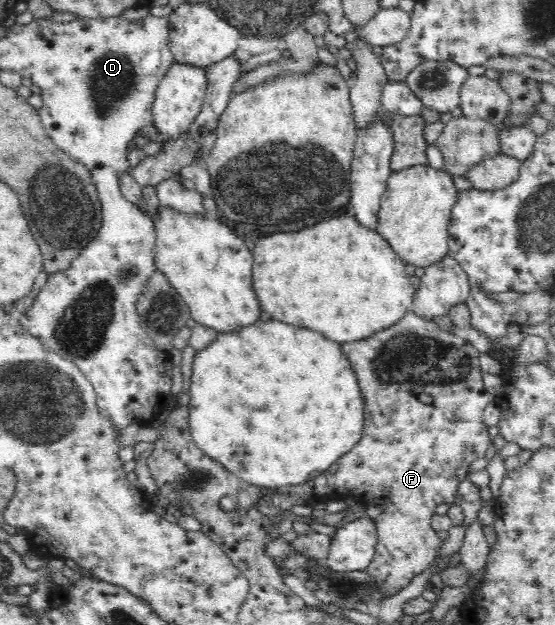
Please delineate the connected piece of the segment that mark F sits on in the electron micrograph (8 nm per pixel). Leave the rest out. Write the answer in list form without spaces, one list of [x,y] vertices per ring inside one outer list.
[[[413,311],[407,312],[398,323],[365,339],[341,343],[341,349],[357,375],[365,407],[359,441],[323,473],[297,485],[273,488],[271,494],[297,497],[304,505],[313,505],[311,497],[327,501],[343,499],[347,495],[358,499],[365,508],[369,505],[379,507],[381,515],[374,520],[377,527],[374,559],[366,571],[384,588],[387,598],[407,587],[439,555],[443,542],[432,527],[435,509],[440,503],[454,503],[459,485],[470,473],[471,463],[485,457],[491,447],[483,411],[494,397],[484,386],[479,352],[465,333],[445,331]]]

